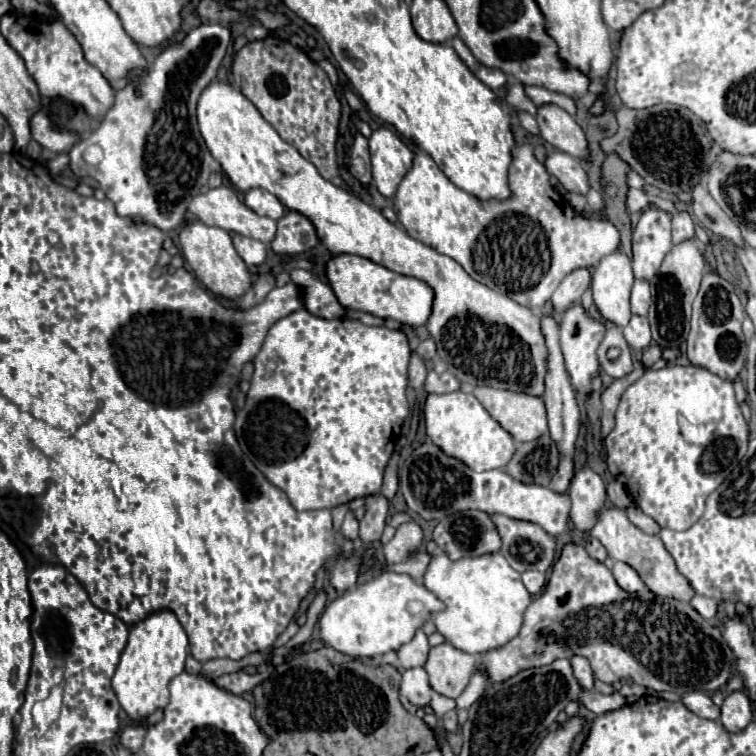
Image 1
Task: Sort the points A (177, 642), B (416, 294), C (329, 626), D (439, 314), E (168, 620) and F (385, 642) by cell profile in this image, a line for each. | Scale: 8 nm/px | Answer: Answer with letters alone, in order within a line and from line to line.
A E
B
C F
D

